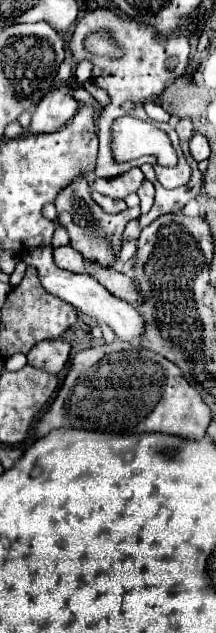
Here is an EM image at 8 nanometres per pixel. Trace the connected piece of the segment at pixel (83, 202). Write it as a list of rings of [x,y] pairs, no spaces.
[[[80,178],[74,184],[66,186],[58,194],[58,198],[56,198],[56,210],[58,210],[58,222],[70,234],[70,246],[76,248],[76,252],[80,252],[84,256],[84,260],[88,260],[92,264],[98,264],[102,268],[110,268],[112,262],[118,258],[118,254],[122,250],[122,232],[124,232],[126,224],[132,218],[140,216],[138,208],[126,208],[120,214],[106,214],[90,198],[88,182],[84,178]]]

